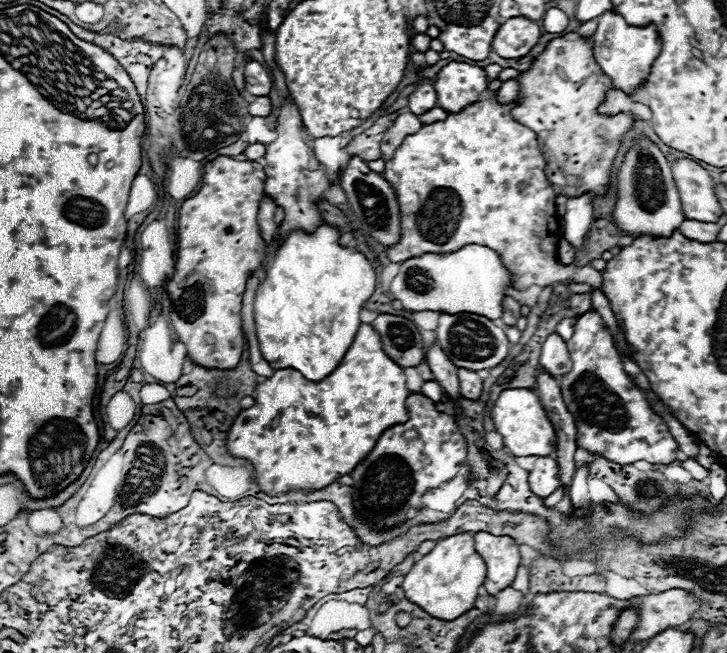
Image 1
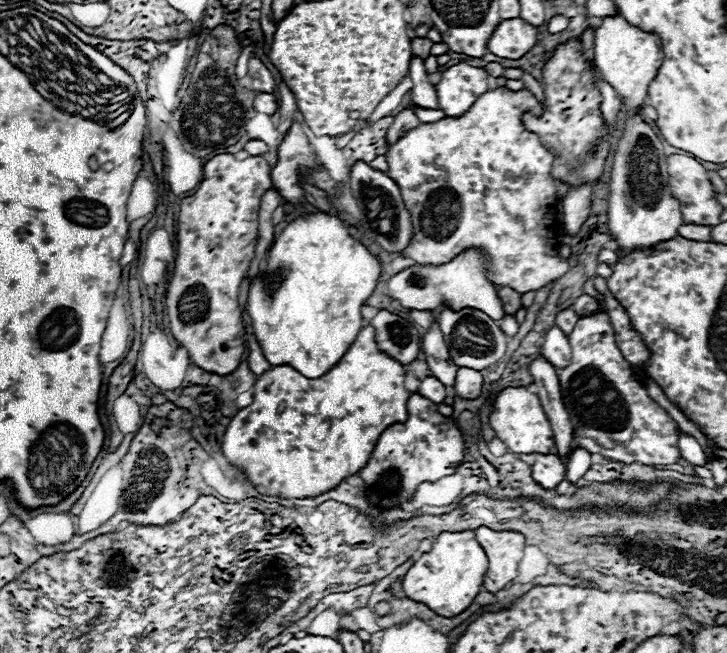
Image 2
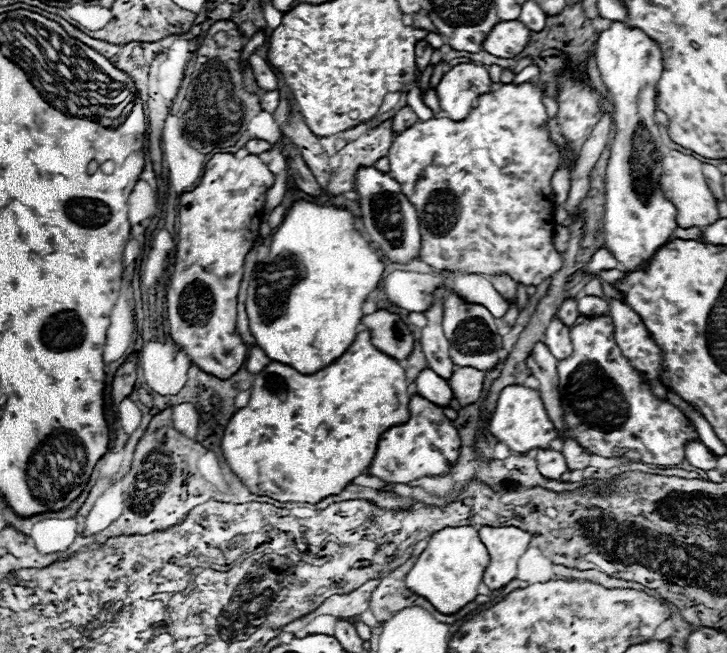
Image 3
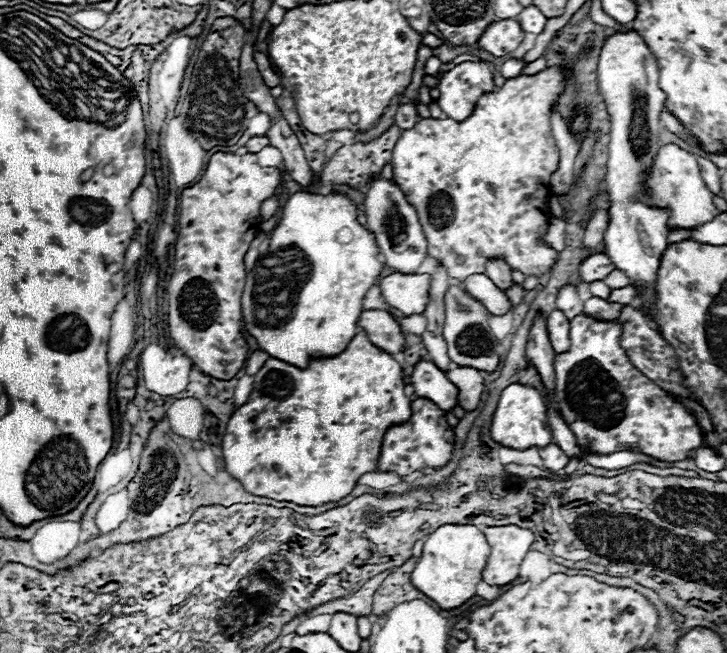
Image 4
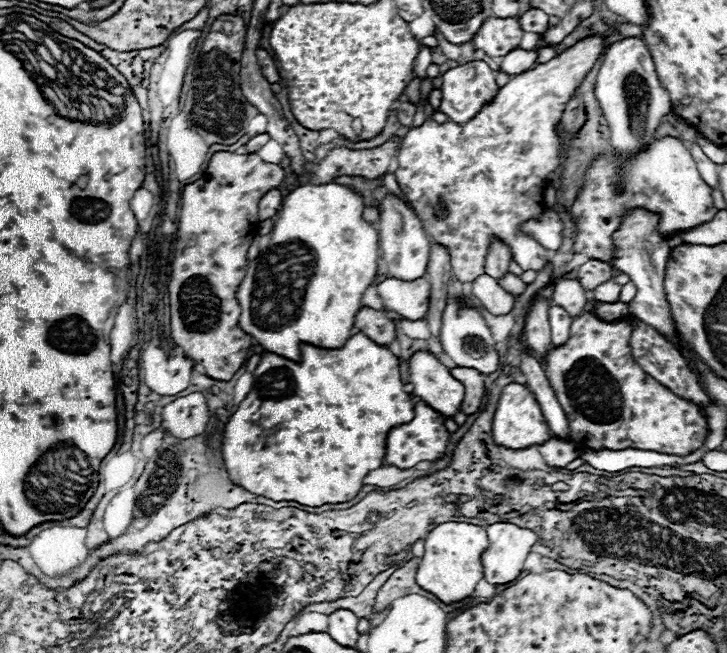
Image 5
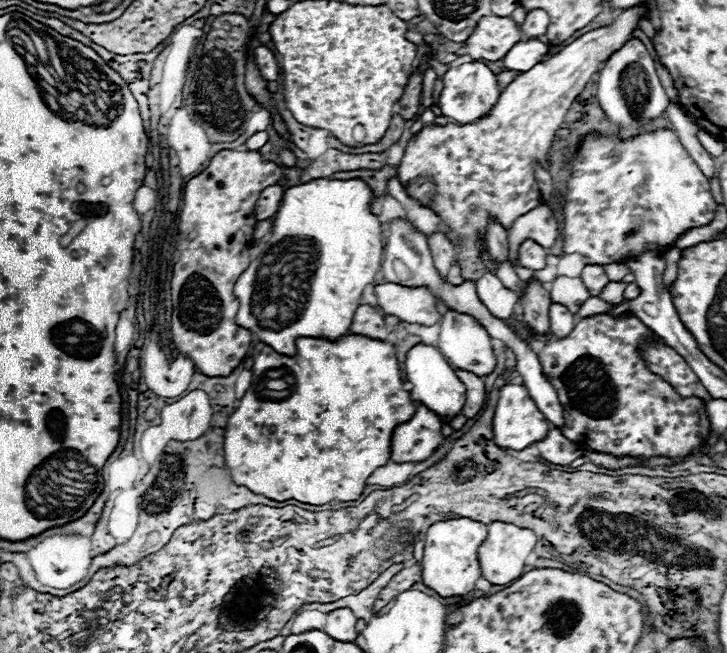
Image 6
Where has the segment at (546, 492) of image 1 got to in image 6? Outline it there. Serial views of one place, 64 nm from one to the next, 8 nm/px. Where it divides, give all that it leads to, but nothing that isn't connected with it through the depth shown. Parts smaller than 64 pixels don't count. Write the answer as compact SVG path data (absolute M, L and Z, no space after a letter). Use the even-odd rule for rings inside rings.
M552 428L544 440L536 442L536 448L540 450L540 456L546 462L558 464L558 466L568 466L572 460L582 456L582 450L578 448L578 444L564 438L558 428Z

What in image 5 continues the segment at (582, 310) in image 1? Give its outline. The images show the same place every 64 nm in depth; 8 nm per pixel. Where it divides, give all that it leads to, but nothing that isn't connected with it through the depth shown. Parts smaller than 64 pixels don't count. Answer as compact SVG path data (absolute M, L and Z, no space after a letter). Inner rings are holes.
M596 300L592 314L602 318L602 320L608 320L608 322L622 320L622 318L628 316L628 304L622 304L622 302L598 302Z

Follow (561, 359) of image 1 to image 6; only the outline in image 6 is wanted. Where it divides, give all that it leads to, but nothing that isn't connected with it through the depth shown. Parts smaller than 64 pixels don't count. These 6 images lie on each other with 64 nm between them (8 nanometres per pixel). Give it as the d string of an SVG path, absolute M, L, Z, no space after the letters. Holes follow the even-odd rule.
M552 304L550 306L550 332L554 338L564 338L572 332L574 328L574 314L562 304Z

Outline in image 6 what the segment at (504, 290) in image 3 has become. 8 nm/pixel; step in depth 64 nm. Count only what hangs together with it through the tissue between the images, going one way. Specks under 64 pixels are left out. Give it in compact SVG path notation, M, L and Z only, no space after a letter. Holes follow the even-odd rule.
M490 224L488 226L488 254L494 262L502 264L508 258L508 236L500 224Z

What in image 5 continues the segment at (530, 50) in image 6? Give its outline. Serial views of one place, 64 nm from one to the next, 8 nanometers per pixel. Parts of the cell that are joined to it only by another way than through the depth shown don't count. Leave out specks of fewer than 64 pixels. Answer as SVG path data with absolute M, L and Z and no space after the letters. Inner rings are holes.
M512 50L508 56L502 58L502 64L500 64L500 70L504 74L510 74L510 76L516 76L520 72L526 72L534 66L534 60L536 60L538 52L536 50Z

